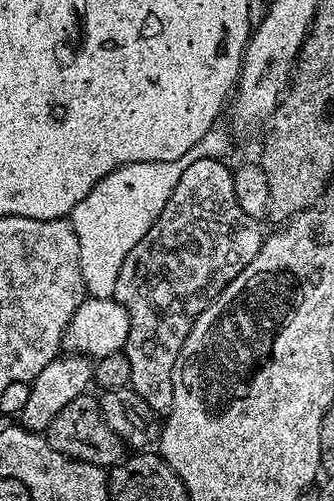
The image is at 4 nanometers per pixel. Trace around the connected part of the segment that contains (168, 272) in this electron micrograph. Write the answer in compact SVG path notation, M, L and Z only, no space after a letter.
M206 157L205 159L197 159L197 163L189 163L189 167L185 167L185 175L181 175L177 187L173 187L173 195L169 195L169 203L165 203L165 211L161 211L157 223L153 223L153 227L149 227L145 239L141 239L141 243L137 243L137 247L133 247L133 251L129 251L125 263L121 263L121 275L117 275L114 300L119 301L121 307L125 307L125 311L129 315L129 335L121 352L129 359L130 388L135 389L137 395L141 395L141 399L145 399L145 403L149 403L149 407L156 415L166 414L171 408L173 403L173 371L177 363L177 355L181 351L193 323L201 315L201 311L205 311L205 307L214 303L221 295L221 291L225 291L225 287L229 283L233 283L233 279L237 279L237 275L241 275L241 271L245 271L245 267L249 267L249 263L253 263L253 259L259 254L259 248L263 246L265 240L265 233L259 230L261 228L260 222L255 221L253 215L245 215L245 210L237 204L237 194L233 192L233 179L231 178L233 169L232 166L227 166L227 163L226 160L217 157Z

